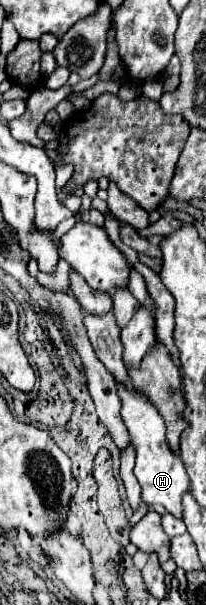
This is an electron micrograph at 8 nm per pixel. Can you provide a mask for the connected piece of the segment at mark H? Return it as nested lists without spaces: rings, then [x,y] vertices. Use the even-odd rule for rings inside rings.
[[[118,384],[118,394],[122,398],[122,420],[130,432],[132,444],[136,446],[134,476],[138,478],[142,486],[142,500],[148,506],[162,504],[174,518],[182,518],[182,510],[184,510],[182,496],[190,488],[190,480],[188,480],[182,460],[176,454],[172,454],[166,444],[166,438],[164,438],[166,426],[164,426],[162,416],[156,412],[152,402],[144,394],[134,396],[128,390],[124,390],[122,384]]]

